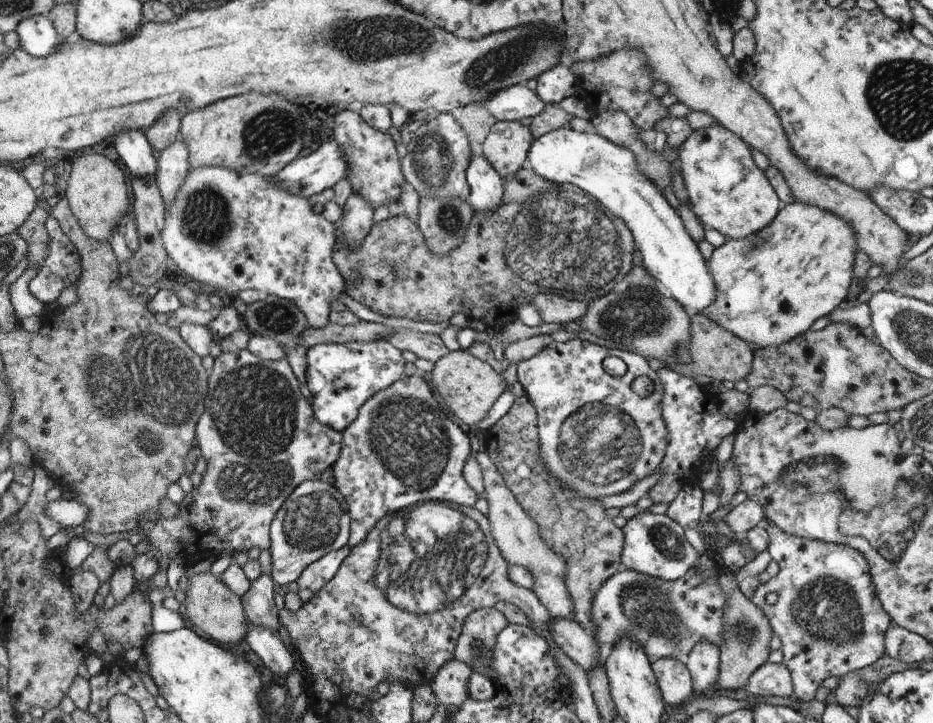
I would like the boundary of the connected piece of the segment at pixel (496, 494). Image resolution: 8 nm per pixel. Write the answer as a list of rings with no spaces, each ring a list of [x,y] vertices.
[[[476,451],[476,461],[478,462],[483,475],[484,492],[488,502],[488,512],[486,516],[490,520],[490,532],[496,546],[500,549],[506,562],[513,565],[520,565],[528,568],[528,572],[534,578],[532,590],[542,602],[542,606],[548,610],[553,618],[574,618],[574,603],[570,598],[570,593],[564,584],[566,576],[566,560],[552,552],[544,540],[542,540],[538,524],[524,512],[517,498],[506,486],[503,476],[492,462],[487,451]]]

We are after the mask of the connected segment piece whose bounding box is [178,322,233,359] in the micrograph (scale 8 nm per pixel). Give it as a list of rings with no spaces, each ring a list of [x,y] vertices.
[[[186,322],[182,323],[178,327],[178,330],[181,332],[181,337],[193,347],[195,352],[202,355],[202,358],[209,355],[215,359],[218,358],[220,354],[233,348],[230,335],[226,336],[222,342],[216,342],[216,340],[212,338],[209,325],[199,325],[198,323],[188,324],[188,322]]]

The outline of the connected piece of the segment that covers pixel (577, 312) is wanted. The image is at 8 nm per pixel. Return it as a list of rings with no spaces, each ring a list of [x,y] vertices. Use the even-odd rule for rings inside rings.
[[[542,291],[532,298],[532,304],[543,322],[561,325],[578,321],[588,310],[588,302],[564,298],[559,294],[542,294]]]

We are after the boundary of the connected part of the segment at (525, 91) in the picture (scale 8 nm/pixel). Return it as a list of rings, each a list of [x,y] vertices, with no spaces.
[[[521,83],[492,94],[482,100],[482,106],[486,106],[498,122],[512,122],[538,116],[546,104],[526,84]]]

